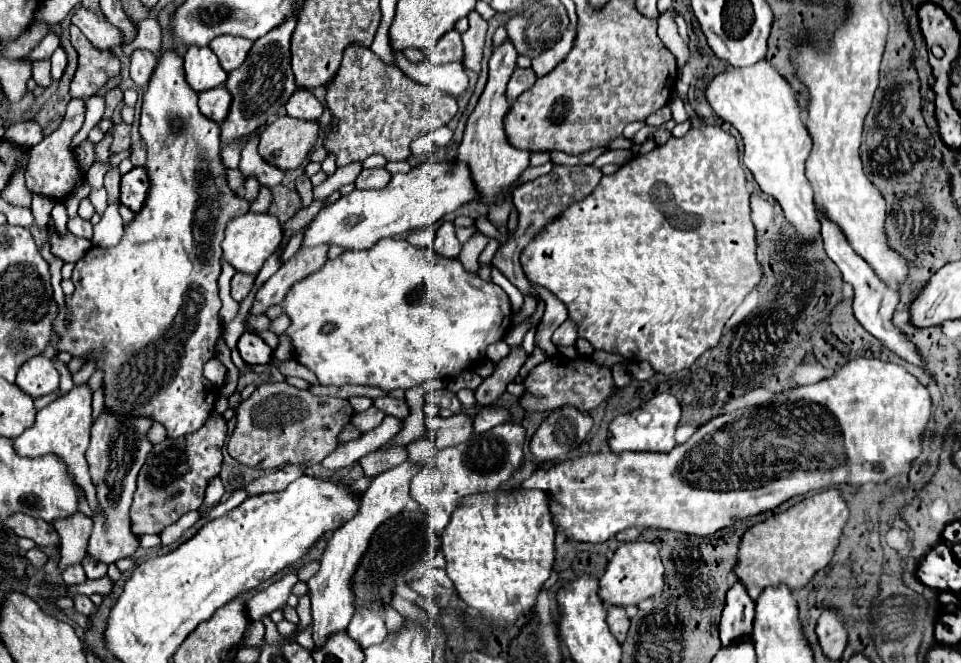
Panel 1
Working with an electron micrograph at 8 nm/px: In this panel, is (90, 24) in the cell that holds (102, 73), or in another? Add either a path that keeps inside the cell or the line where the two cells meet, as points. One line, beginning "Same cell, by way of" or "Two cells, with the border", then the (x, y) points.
Two cells, with the border (72, 25), (80, 28), (80, 31), (91, 42), (92, 47), (99, 48), (100, 51), (111, 51)

